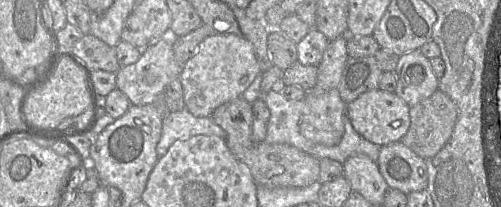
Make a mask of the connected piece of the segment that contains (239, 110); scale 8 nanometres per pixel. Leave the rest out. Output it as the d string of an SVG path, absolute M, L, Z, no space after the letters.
M242 97L218 107L210 116L214 123L226 132L225 141L229 150L245 164L258 187L303 188L318 181L319 159L289 144L254 143L252 125L254 120L252 103Z

